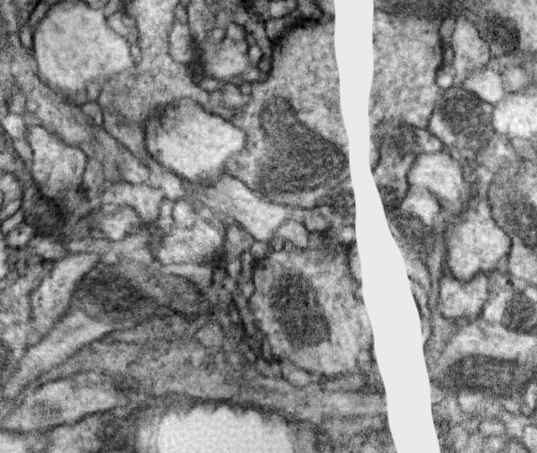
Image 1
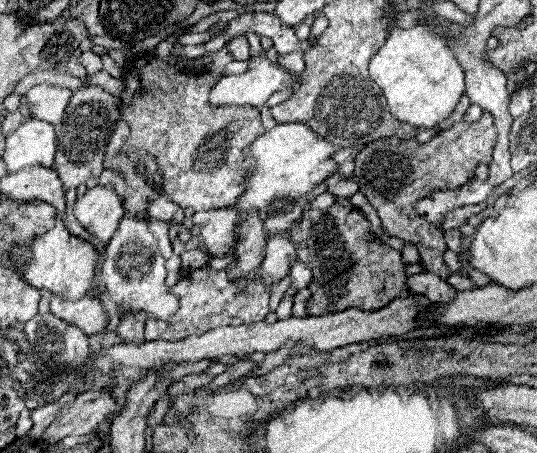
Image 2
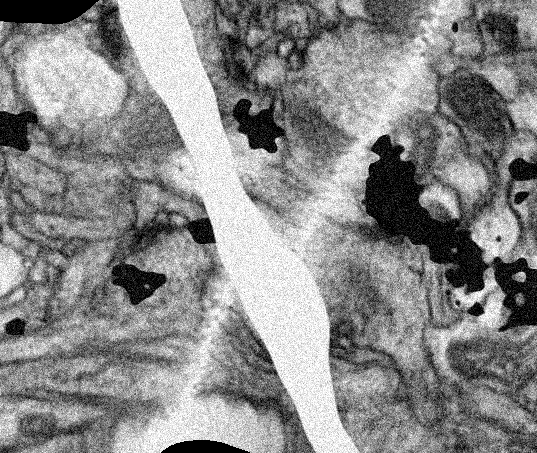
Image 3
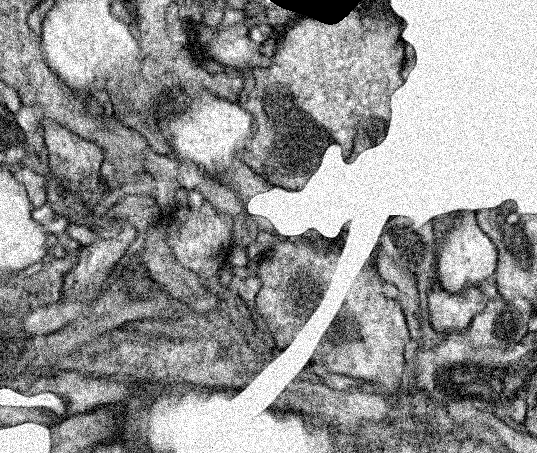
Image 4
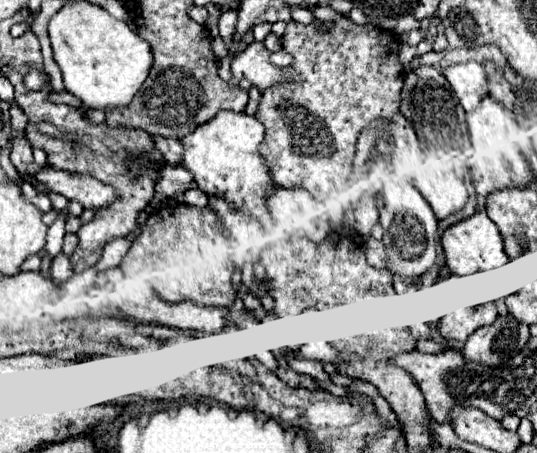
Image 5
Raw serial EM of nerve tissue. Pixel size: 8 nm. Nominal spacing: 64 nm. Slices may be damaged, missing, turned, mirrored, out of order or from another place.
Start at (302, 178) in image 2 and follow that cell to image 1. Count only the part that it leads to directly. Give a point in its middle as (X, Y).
(192, 144)

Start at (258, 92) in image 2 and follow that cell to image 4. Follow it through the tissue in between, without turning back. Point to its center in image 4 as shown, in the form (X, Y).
(232, 48)

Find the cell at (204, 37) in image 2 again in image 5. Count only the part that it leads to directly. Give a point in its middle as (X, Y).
(305, 17)

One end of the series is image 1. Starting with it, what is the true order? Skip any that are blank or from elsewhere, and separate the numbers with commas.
1, 4, 3, 5, 2

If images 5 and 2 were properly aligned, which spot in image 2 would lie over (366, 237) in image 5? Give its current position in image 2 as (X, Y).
(175, 259)

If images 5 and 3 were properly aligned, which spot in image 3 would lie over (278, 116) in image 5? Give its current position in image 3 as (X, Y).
(304, 134)

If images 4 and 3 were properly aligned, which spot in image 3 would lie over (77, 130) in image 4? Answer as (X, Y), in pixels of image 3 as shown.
(38, 156)

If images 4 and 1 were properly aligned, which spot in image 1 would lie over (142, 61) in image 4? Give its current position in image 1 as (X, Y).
(138, 77)

